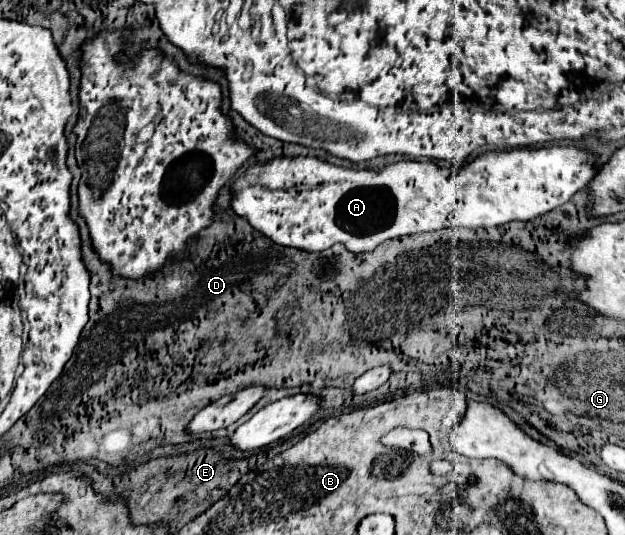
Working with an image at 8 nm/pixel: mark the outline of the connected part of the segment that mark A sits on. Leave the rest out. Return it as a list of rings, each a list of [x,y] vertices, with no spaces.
[[[553,145],[550,148],[514,148],[514,150],[488,150],[484,154],[480,154],[476,160],[472,160],[466,166],[460,168],[440,168],[432,162],[410,162],[410,160],[402,160],[402,162],[394,162],[394,164],[386,164],[380,170],[370,170],[370,168],[362,168],[362,170],[352,170],[352,168],[344,168],[344,166],[334,166],[322,158],[312,158],[312,156],[276,156],[268,162],[256,162],[254,166],[250,166],[234,184],[232,184],[232,210],[234,214],[242,216],[248,220],[248,224],[258,230],[260,234],[264,234],[266,238],[270,238],[274,244],[278,246],[290,246],[290,248],[298,248],[298,250],[306,250],[306,252],[322,252],[330,246],[334,246],[336,242],[344,244],[348,248],[348,252],[352,254],[366,254],[372,252],[376,246],[380,246],[386,240],[394,240],[394,238],[402,238],[402,236],[410,236],[410,234],[420,234],[420,232],[434,232],[440,228],[482,228],[482,226],[500,226],[506,222],[526,222],[532,220],[536,216],[542,216],[562,204],[566,204],[578,190],[586,188],[594,176],[598,174],[598,156],[590,150],[582,150],[576,146]]]

